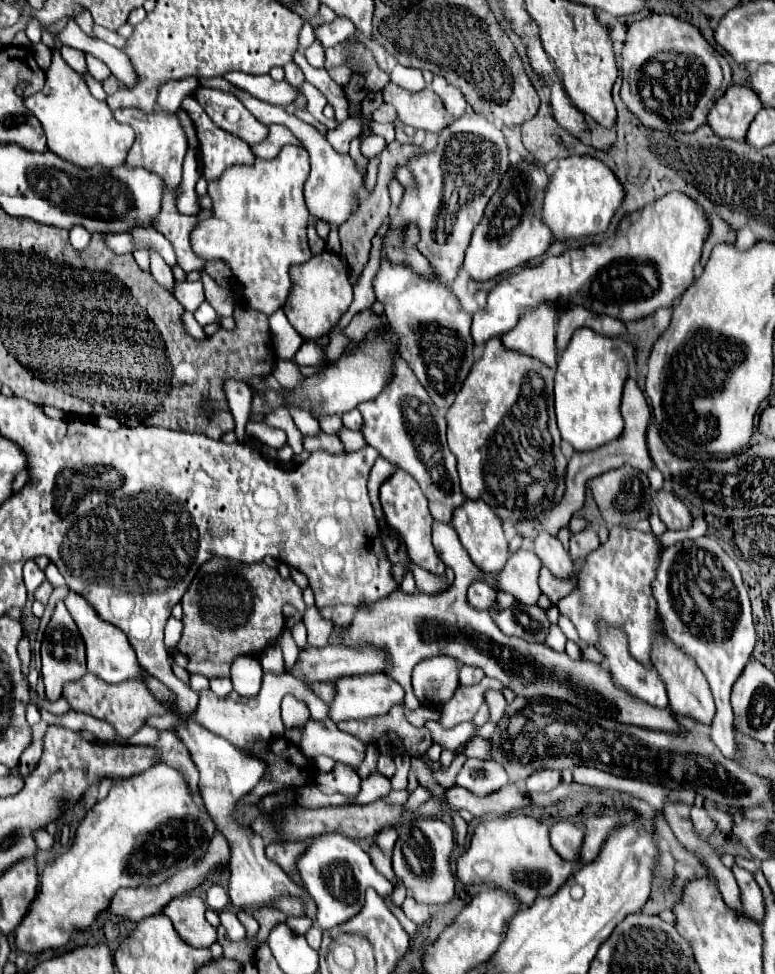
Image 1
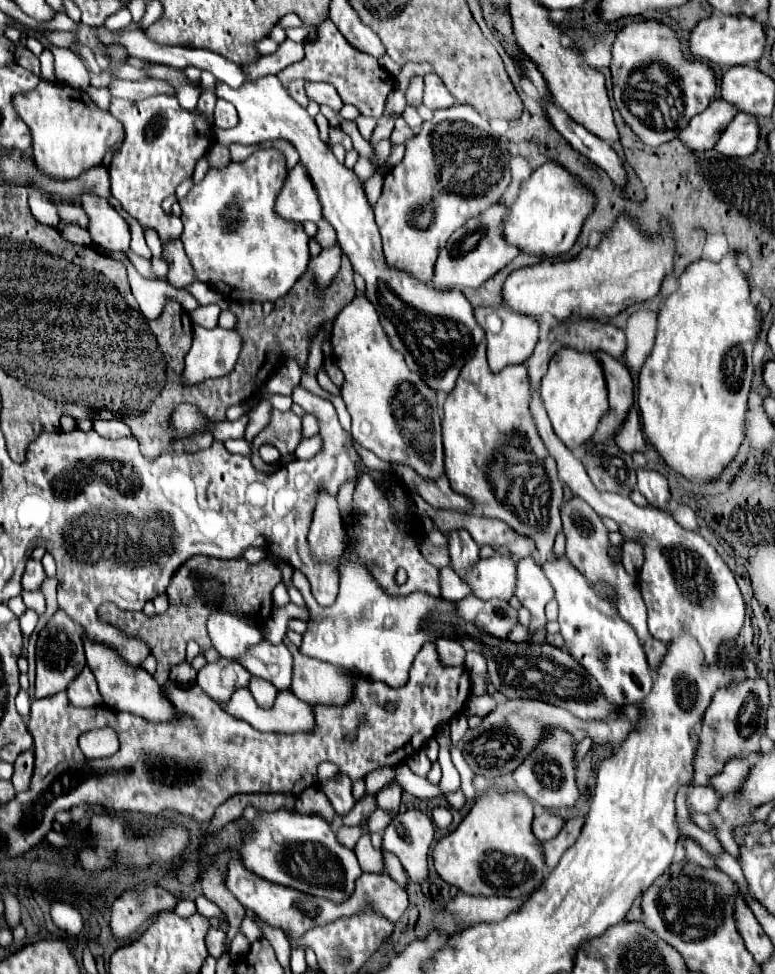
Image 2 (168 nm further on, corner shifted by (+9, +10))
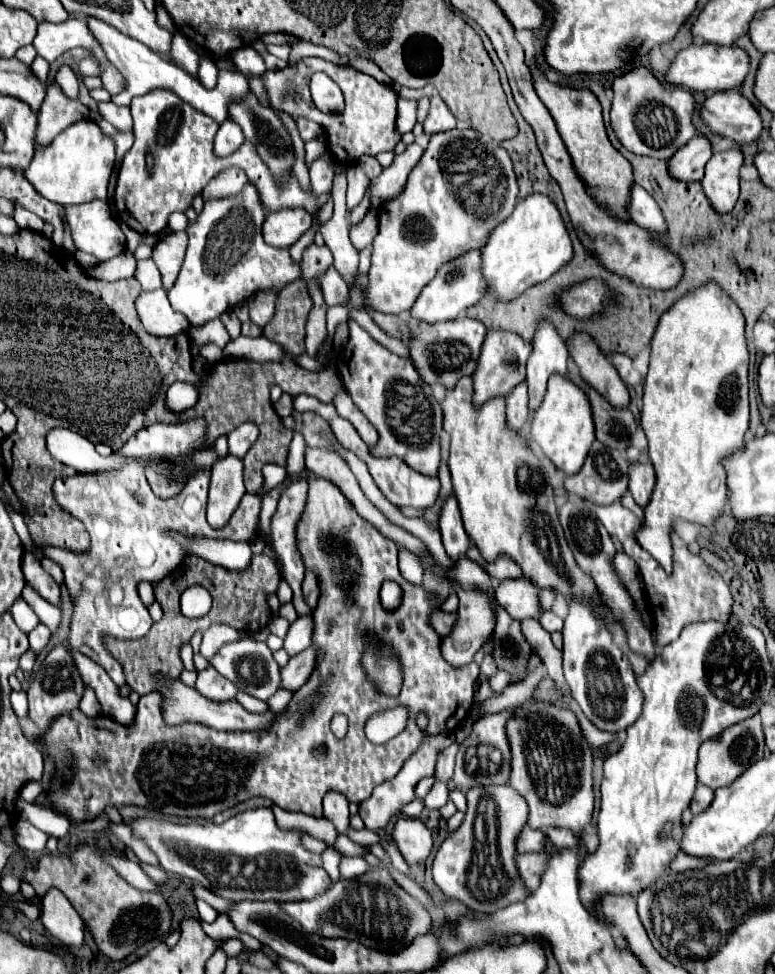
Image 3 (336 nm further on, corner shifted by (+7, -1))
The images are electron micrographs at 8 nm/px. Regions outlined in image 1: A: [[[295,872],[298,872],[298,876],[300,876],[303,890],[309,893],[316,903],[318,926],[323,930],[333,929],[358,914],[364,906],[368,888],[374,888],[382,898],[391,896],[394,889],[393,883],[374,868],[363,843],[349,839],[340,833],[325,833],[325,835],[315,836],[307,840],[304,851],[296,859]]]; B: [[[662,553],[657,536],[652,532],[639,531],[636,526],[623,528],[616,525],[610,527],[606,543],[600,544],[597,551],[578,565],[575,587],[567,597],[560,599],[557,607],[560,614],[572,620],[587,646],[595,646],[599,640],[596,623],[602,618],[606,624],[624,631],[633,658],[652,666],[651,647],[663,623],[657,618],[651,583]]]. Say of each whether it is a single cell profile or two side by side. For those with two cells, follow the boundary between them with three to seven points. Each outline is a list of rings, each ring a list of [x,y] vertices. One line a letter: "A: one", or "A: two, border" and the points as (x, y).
A: one
B: one

